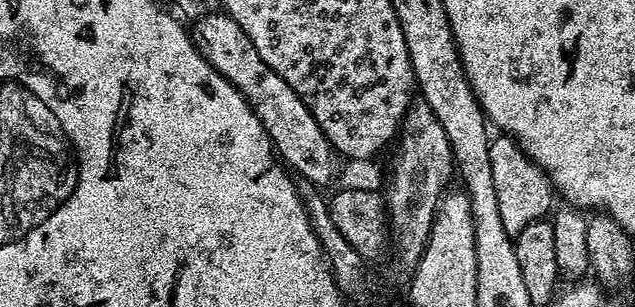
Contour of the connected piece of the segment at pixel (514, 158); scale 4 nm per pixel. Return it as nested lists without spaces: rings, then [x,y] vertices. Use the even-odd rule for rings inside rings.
[[[500,134],[489,143],[490,175],[494,178],[494,195],[498,198],[498,215],[502,218],[502,227],[506,234],[516,237],[530,222],[543,220],[553,211],[552,196],[554,189],[548,179],[548,173],[543,172],[519,144],[507,134]]]

